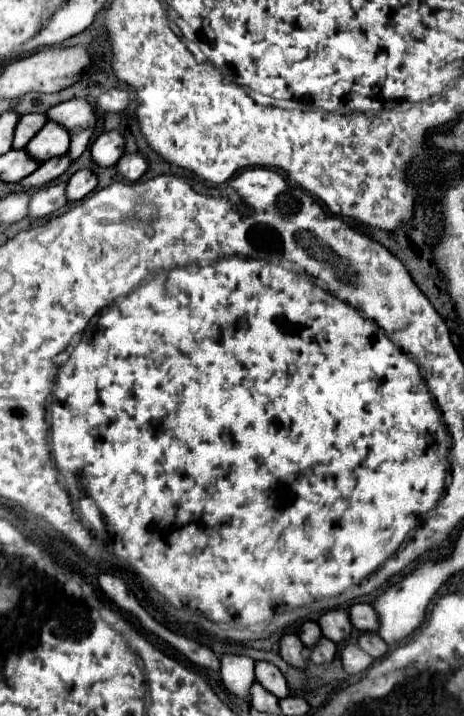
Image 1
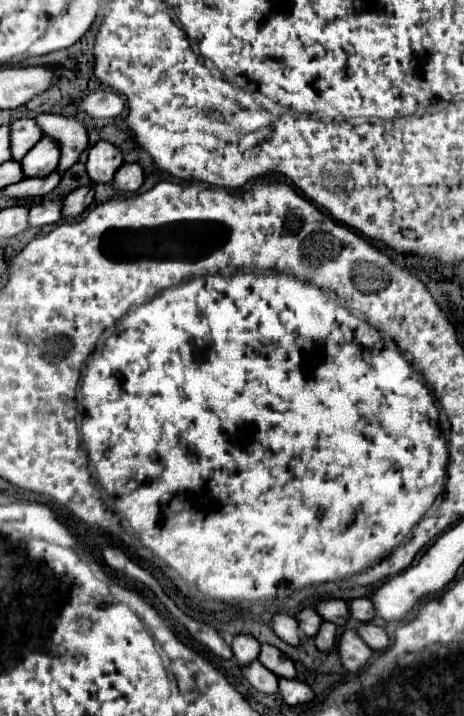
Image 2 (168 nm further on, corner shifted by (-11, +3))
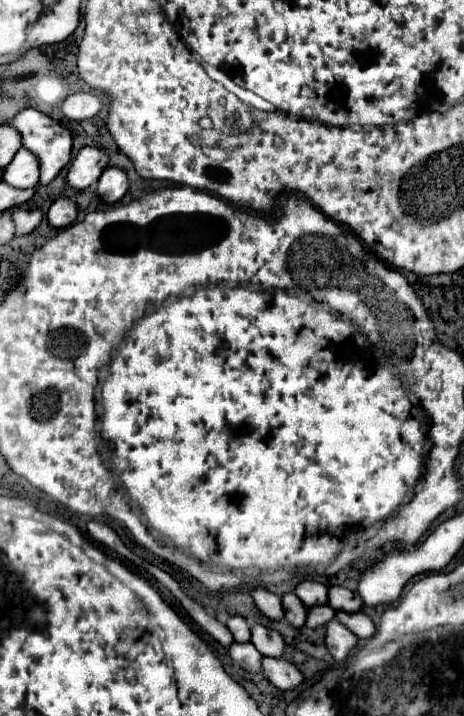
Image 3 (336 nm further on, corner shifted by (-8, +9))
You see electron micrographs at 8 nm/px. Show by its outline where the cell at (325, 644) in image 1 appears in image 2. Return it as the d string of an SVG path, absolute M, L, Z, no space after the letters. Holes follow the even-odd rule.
M323 622L317 636L315 636L315 644L321 652L329 652L335 646L337 640L337 626L331 622Z

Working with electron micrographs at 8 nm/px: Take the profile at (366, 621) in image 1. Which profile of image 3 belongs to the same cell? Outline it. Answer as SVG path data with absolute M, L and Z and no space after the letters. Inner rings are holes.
M328 586L328 604L334 610L344 610L344 612L358 612L362 608L362 600L356 592L344 588L344 586Z

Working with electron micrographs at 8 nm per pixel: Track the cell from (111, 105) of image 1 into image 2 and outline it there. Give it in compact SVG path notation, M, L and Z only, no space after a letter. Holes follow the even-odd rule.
M98 90L83 98L79 110L91 118L111 118L119 116L125 105L124 96L113 91Z

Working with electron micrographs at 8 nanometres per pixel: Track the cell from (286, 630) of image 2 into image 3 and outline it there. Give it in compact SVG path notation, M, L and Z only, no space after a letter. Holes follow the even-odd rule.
M256 588L252 592L252 598L256 602L256 606L260 608L260 612L264 616L268 616L270 620L282 620L284 618L284 610L282 610L282 602L276 594L264 590L264 588Z

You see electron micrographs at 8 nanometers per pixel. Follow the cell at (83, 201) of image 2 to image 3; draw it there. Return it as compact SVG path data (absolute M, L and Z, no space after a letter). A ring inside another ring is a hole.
M58 198L48 210L48 224L50 228L68 228L74 224L76 216L78 216L76 204L66 198Z

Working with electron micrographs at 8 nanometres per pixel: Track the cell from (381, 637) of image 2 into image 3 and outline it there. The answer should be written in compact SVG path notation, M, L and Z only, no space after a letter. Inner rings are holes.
M336 612L336 620L338 620L340 624L344 624L350 632L354 632L354 634L356 634L358 638L362 638L362 640L374 636L374 622L372 622L370 616L366 616L364 612L354 612L354 614Z

